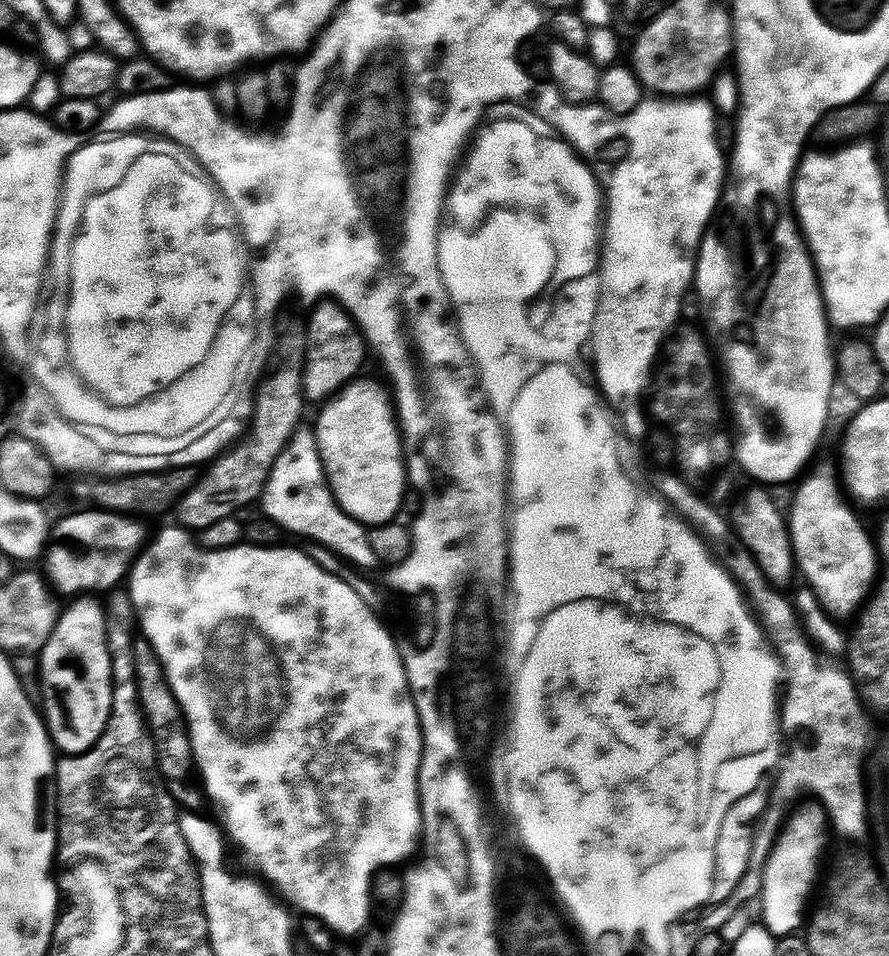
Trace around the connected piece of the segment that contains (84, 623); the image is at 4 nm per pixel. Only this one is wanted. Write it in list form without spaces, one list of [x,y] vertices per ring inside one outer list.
[[[76,598],[71,601],[72,604],[67,609],[61,611],[60,619],[56,621],[56,629],[54,634],[50,634],[50,638],[46,642],[46,646],[41,648],[38,653],[40,659],[40,700],[42,705],[42,715],[44,717],[44,725],[48,727],[48,735],[52,737],[52,743],[57,753],[63,754],[65,757],[81,756],[83,752],[88,752],[102,738],[102,734],[106,730],[106,726],[110,722],[110,710],[112,709],[112,659],[110,658],[110,650],[108,649],[108,613],[105,605],[100,604],[96,598]]]

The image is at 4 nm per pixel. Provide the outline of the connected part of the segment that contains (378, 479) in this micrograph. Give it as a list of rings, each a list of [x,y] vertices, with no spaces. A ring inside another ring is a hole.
[[[364,379],[353,380],[327,401],[314,421],[314,429],[324,479],[338,507],[352,520],[373,530],[397,519],[409,483],[393,397],[384,393],[382,385]]]

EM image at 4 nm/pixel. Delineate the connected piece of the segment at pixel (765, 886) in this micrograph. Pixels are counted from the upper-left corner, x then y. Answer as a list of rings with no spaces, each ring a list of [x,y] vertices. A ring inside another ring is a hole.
[[[808,800],[804,803],[806,804],[798,810],[796,808],[785,821],[760,874],[762,902],[766,905],[764,916],[766,921],[764,922],[778,938],[788,936],[799,927],[800,929],[803,927],[806,918],[804,908],[818,876],[820,858],[826,846],[828,821],[824,807],[815,800]]]

